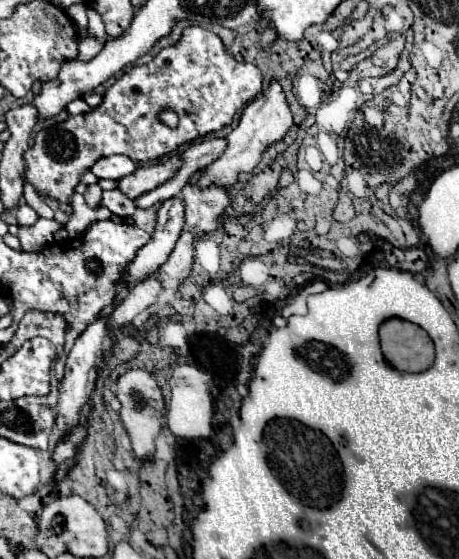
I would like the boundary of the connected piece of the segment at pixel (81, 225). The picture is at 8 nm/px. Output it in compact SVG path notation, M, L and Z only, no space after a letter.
M74 194L74 198L70 200L70 206L74 208L74 214L70 218L70 222L66 224L66 230L70 234L70 238L78 238L82 236L92 222L96 220L108 220L112 216L112 212L108 208L98 208L98 210L90 210L84 202L82 194Z

